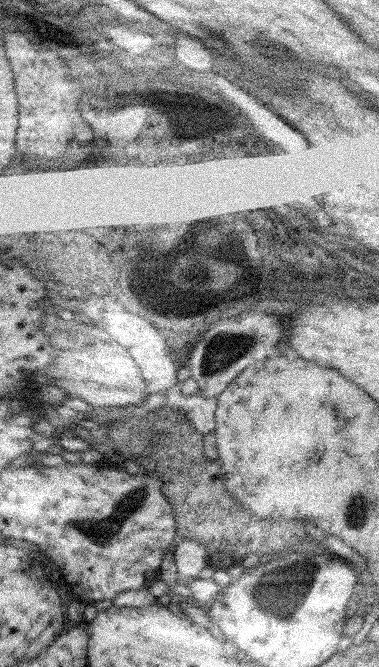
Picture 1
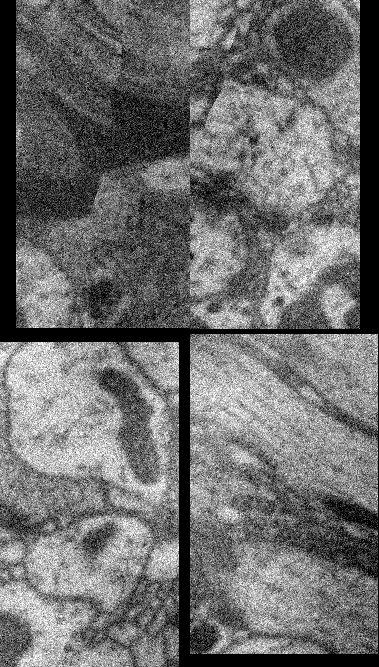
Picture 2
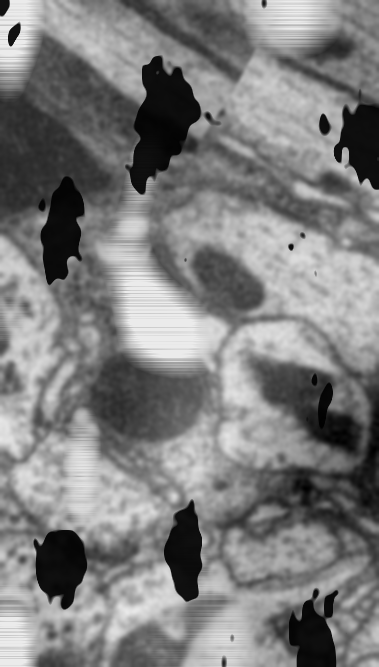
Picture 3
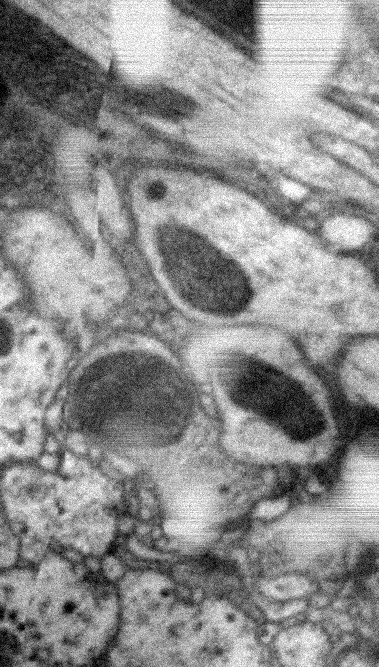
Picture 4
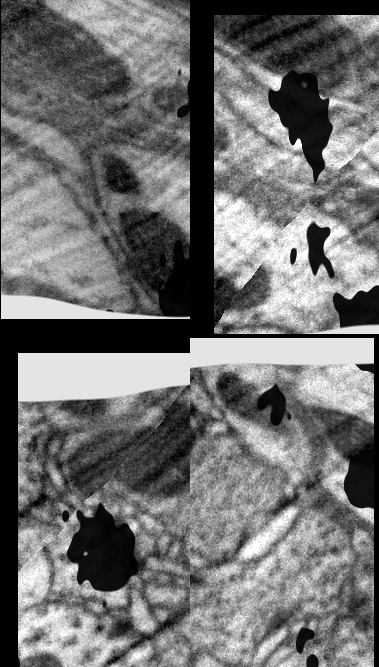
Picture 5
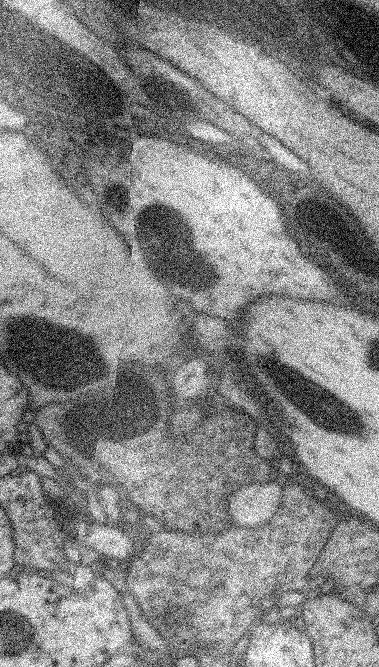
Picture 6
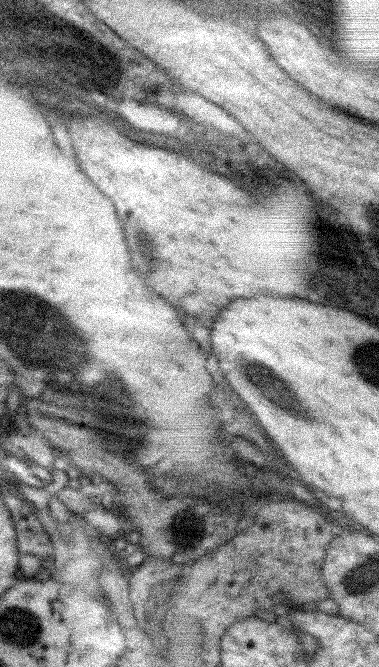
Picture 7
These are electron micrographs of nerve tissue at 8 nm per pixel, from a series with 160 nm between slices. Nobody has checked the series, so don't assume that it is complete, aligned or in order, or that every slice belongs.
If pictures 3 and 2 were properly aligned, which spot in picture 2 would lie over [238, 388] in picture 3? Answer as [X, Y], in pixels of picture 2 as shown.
[29, 389]

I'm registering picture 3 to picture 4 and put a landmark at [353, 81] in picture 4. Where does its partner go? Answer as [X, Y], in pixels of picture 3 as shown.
[362, 77]

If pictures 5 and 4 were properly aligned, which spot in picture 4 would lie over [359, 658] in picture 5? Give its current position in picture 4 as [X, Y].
[353, 642]

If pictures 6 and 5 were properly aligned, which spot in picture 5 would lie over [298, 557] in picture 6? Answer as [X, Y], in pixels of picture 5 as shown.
[309, 577]

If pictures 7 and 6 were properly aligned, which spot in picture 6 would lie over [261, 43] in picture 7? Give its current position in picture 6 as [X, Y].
[262, 43]

